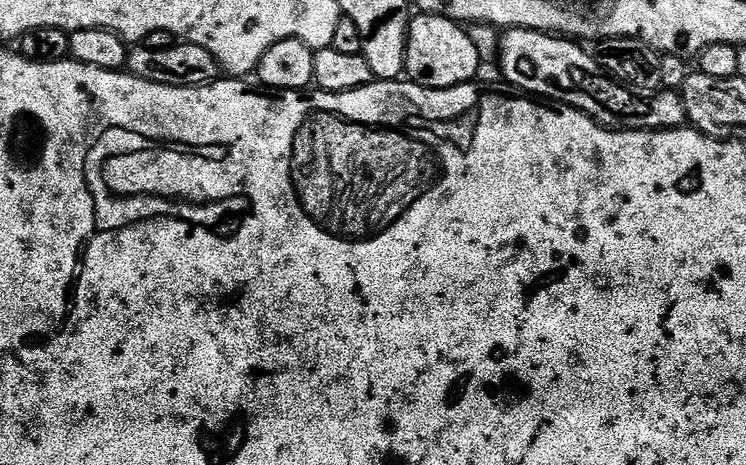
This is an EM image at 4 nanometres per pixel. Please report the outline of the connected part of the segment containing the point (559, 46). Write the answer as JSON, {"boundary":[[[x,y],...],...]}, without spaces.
{"boundary":[[[509,28],[501,31],[498,36],[499,64],[500,72],[504,75],[505,82],[508,83],[505,85],[536,98],[555,100],[557,104],[577,108],[579,112],[585,112],[596,123],[606,128],[626,132],[654,132],[666,128],[682,128],[688,124],[684,100],[680,97],[679,91],[660,90],[655,94],[633,92],[631,88],[625,88],[620,81],[613,80],[608,73],[602,71],[598,62],[592,57],[591,51],[575,40],[552,36],[548,32],[538,30]]]}

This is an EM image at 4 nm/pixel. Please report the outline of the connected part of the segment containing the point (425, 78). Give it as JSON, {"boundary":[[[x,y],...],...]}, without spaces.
{"boundary":[[[416,14],[409,19],[404,70],[411,83],[423,88],[453,88],[473,83],[480,67],[482,61],[478,46],[474,46],[467,31],[457,21],[427,14]]]}

